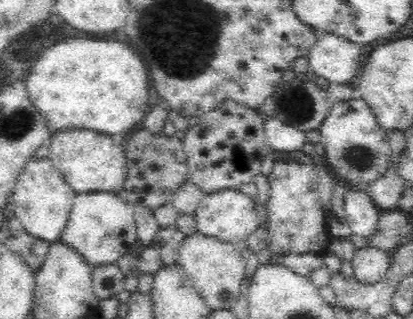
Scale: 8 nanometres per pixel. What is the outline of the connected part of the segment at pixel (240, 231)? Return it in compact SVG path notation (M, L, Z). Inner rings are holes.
M226 189L223 192L204 194L193 210L196 236L211 237L228 244L242 245L249 235L258 229L254 198L250 198L240 189Z

